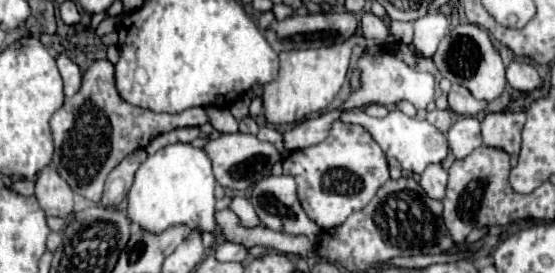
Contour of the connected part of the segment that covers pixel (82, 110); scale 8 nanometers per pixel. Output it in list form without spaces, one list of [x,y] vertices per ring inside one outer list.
[[[97,60],[87,68],[87,72],[83,74],[81,90],[65,102],[65,112],[73,116],[69,120],[69,126],[73,126],[73,136],[79,138],[53,138],[55,170],[73,188],[73,192],[95,204],[101,200],[105,178],[127,154],[135,152],[137,148],[145,148],[155,136],[163,132],[183,126],[203,126],[209,122],[207,112],[203,108],[189,108],[181,114],[157,114],[151,110],[131,106],[119,96],[113,72],[115,68],[109,60]]]

